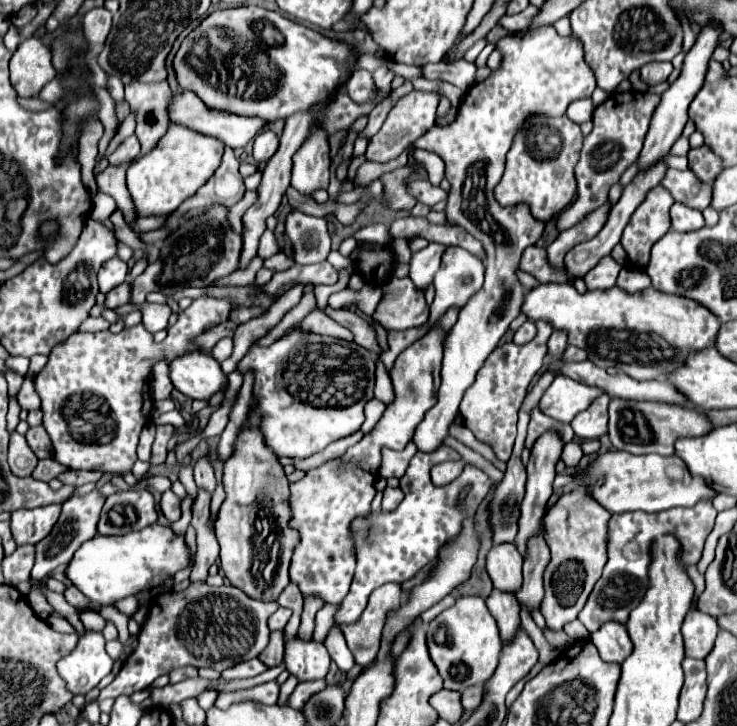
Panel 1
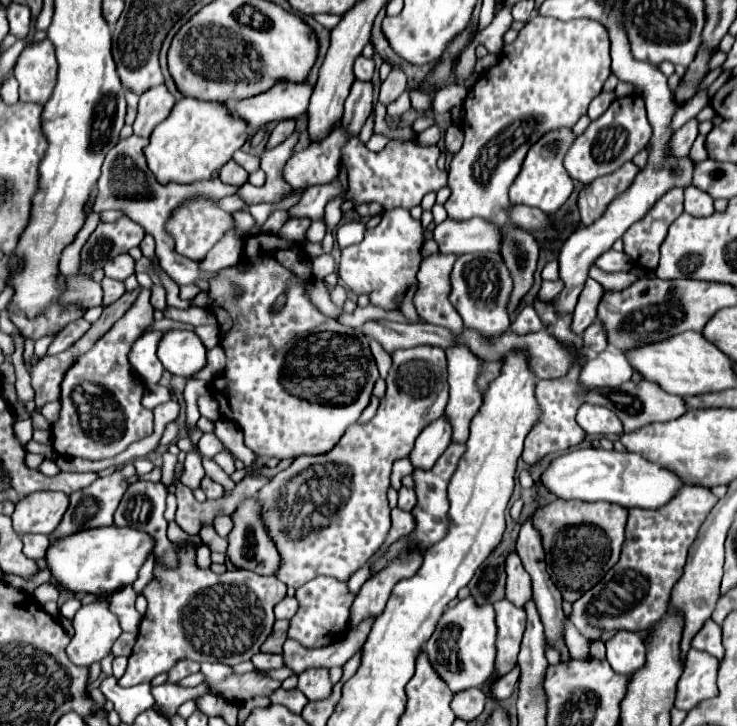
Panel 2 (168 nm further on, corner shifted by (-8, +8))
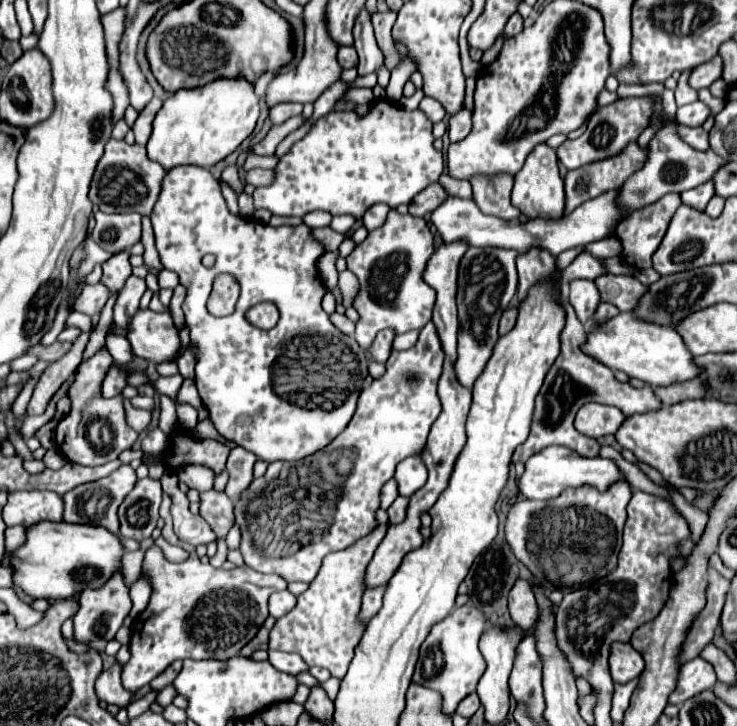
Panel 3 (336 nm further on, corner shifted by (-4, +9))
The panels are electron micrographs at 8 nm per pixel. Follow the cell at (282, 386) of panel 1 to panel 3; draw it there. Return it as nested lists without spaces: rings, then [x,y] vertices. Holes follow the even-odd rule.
[[[176,166],[168,170],[158,202],[152,210],[152,226],[164,268],[174,270],[180,284],[186,286],[182,310],[186,314],[186,326],[194,346],[194,382],[216,430],[264,462],[296,462],[322,450],[348,426],[356,410],[364,378],[368,376],[368,358],[352,336],[334,328],[328,314],[320,306],[326,288],[316,262],[326,250],[312,236],[312,228],[306,224],[272,228],[258,220],[250,222],[242,216],[230,214],[220,192],[220,182],[210,174],[210,170],[198,166]],[[210,252],[216,256],[216,266],[204,268],[202,256]],[[222,272],[236,278],[240,284],[240,298],[234,314],[226,318],[212,318],[206,310],[206,300],[212,292],[214,278]],[[260,302],[274,302],[278,306],[280,320],[276,328],[258,330],[246,322],[244,312]]]

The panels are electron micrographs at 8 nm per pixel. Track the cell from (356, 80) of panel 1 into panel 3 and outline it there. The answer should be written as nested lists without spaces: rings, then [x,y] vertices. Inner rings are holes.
[[[338,46],[338,64],[342,68],[352,68],[358,64],[358,54],[354,46]]]

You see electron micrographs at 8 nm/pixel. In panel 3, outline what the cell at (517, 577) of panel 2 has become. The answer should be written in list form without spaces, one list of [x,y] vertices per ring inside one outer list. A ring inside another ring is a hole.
[[[518,580],[508,598],[510,616],[522,630],[530,630],[538,620],[538,602],[528,582]]]

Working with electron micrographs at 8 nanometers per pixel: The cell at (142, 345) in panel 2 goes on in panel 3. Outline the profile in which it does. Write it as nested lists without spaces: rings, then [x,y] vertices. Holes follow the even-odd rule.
[[[107,334],[106,348],[108,348],[108,352],[112,354],[114,362],[118,362],[118,364],[122,364],[122,366],[126,366],[126,364],[132,360],[132,356],[134,356],[134,354],[130,354],[130,344],[128,344],[126,338],[120,336],[120,334]]]

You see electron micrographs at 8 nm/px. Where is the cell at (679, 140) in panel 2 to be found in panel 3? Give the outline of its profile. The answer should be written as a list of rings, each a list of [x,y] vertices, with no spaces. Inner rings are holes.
[[[692,102],[688,106],[678,108],[678,122],[686,126],[702,126],[710,116],[710,108],[704,102]]]

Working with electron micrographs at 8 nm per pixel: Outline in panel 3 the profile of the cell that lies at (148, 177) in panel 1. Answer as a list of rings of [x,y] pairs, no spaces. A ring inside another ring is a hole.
[[[216,78],[200,88],[182,88],[172,94],[154,118],[148,154],[166,170],[180,164],[210,168],[232,154],[256,128],[260,98],[246,78]]]

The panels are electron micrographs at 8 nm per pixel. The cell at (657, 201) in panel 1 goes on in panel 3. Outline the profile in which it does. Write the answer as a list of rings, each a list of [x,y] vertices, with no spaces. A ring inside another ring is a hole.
[[[666,194],[660,200],[656,200],[656,202],[648,204],[648,206],[642,206],[640,210],[634,210],[622,224],[618,224],[614,234],[622,242],[622,248],[624,248],[622,258],[630,268],[634,268],[634,270],[652,268],[652,254],[658,250],[658,246],[660,246],[660,242],[662,242],[662,238],[666,234],[668,222],[672,220],[678,206],[680,206],[680,194]]]

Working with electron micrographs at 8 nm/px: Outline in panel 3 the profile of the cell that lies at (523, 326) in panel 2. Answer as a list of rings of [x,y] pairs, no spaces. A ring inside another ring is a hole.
[[[506,308],[502,312],[502,318],[500,318],[500,336],[504,336],[506,332],[510,332],[514,328],[516,316],[518,316],[518,310],[516,308]]]

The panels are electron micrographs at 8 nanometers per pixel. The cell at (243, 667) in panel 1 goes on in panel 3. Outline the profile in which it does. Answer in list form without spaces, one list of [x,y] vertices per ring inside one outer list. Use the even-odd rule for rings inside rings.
[[[270,650],[270,664],[282,672],[288,672],[288,674],[302,674],[302,672],[308,672],[308,664],[298,656],[298,654],[288,654],[288,652],[274,652]]]

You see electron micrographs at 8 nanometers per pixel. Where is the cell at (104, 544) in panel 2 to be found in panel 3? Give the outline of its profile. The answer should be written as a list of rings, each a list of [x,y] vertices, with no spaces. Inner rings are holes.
[[[38,522],[26,528],[26,542],[10,552],[12,584],[30,598],[62,600],[78,596],[86,588],[98,588],[112,570],[118,568],[124,548],[120,540],[90,524],[68,524],[68,522]]]

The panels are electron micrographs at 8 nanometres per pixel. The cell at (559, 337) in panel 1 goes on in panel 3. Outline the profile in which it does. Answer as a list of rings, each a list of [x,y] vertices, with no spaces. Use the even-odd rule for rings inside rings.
[[[572,280],[570,282],[570,304],[576,310],[576,316],[582,324],[590,322],[598,304],[600,292],[592,280]]]

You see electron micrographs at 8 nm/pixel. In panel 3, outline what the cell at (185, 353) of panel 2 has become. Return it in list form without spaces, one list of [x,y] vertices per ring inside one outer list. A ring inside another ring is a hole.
[[[140,308],[126,326],[126,338],[138,358],[160,364],[174,358],[180,338],[168,312]]]

